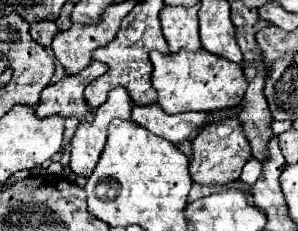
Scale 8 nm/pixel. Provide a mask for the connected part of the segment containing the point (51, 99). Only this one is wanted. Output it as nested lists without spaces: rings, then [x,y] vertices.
[[[92,62],[90,68],[82,70],[78,76],[66,76],[56,84],[46,86],[40,94],[40,102],[36,108],[38,118],[46,116],[62,116],[62,118],[78,118],[80,122],[90,122],[92,112],[84,102],[84,88],[100,78],[106,72],[106,64]]]

